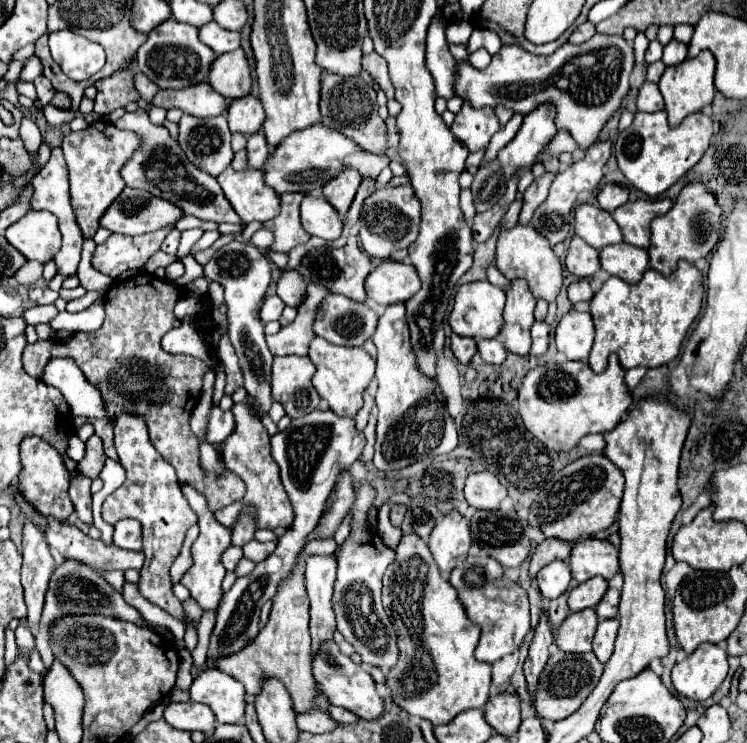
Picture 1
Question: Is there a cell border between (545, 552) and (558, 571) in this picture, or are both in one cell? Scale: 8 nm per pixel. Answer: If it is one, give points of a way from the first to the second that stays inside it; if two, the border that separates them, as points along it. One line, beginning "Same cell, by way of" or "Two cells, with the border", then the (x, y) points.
Two cells, with the border (536, 578), (537, 574), (545, 566), (552, 564), (554, 561), (567, 562)

